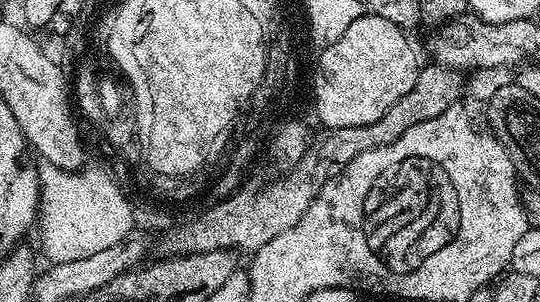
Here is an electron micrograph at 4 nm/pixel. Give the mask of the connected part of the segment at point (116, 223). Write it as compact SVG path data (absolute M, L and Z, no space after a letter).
M43 164L39 166L39 217L37 219L37 231L39 230L39 246L38 249L41 251L43 249L43 254L48 259L46 260L48 263L54 264L56 262L68 262L69 260L85 260L85 256L93 256L97 252L102 252L104 248L110 248L113 244L117 244L121 240L125 240L131 234L131 231L136 229L137 222L135 222L135 214L131 211L131 204L133 204L132 199L127 195L123 194L121 185L118 181L114 182L115 178L112 177L110 174L106 174L105 172L90 172L90 173L83 173L83 174L61 174L60 168L57 166L50 166L48 164Z

